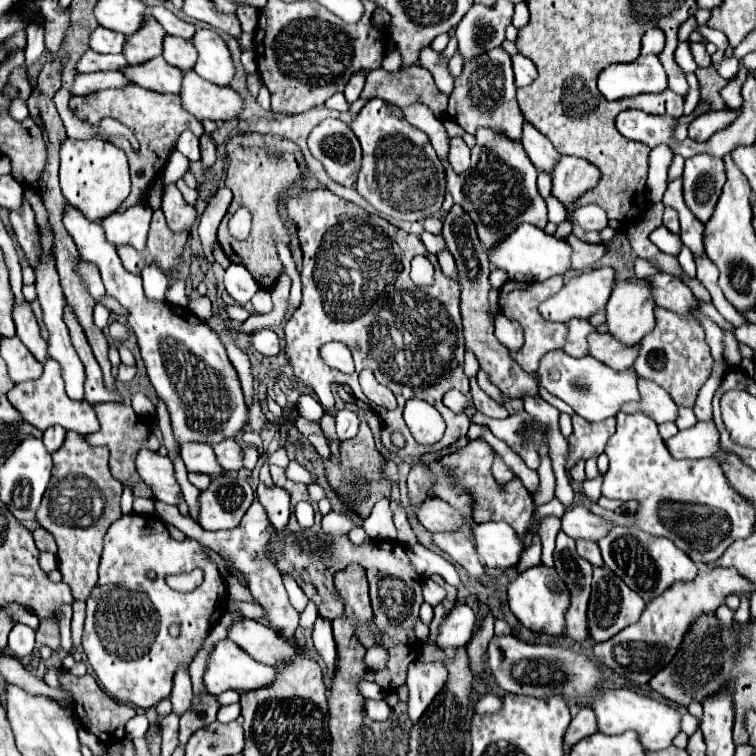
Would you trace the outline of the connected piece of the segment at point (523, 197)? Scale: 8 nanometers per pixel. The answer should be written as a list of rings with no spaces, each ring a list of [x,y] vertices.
[[[477,130],[477,144],[471,150],[471,168],[469,172],[459,174],[459,178],[447,176],[447,188],[455,200],[475,222],[479,240],[485,248],[493,246],[497,238],[515,230],[521,222],[545,228],[547,224],[547,206],[541,194],[537,192],[537,170],[529,162],[525,150],[517,142],[509,142],[491,130]]]

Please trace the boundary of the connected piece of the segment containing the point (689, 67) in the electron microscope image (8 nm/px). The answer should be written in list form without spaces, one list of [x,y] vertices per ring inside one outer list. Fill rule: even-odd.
[[[681,42],[681,44],[677,46],[677,50],[675,50],[675,62],[679,64],[679,68],[681,68],[685,74],[697,70],[697,64],[695,64],[695,60],[693,60],[693,56],[691,56],[691,50],[689,50],[689,42]]]

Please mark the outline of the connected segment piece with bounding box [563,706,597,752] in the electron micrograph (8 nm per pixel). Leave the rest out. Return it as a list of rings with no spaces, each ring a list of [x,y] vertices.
[[[581,708],[579,712],[577,712],[577,716],[571,720],[571,724],[569,724],[569,728],[567,728],[567,732],[565,732],[565,752],[573,746],[573,744],[577,744],[579,740],[583,740],[583,738],[587,738],[587,736],[591,736],[591,734],[595,734],[597,732],[597,722],[595,722],[595,714],[593,714],[593,710],[591,708]]]

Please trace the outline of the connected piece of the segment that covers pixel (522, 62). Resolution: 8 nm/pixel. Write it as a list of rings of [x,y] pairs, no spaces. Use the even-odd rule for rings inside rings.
[[[515,54],[515,56],[511,56],[511,62],[513,62],[513,72],[515,72],[515,84],[517,86],[527,86],[537,78],[535,64],[529,58],[525,58],[521,54]]]

